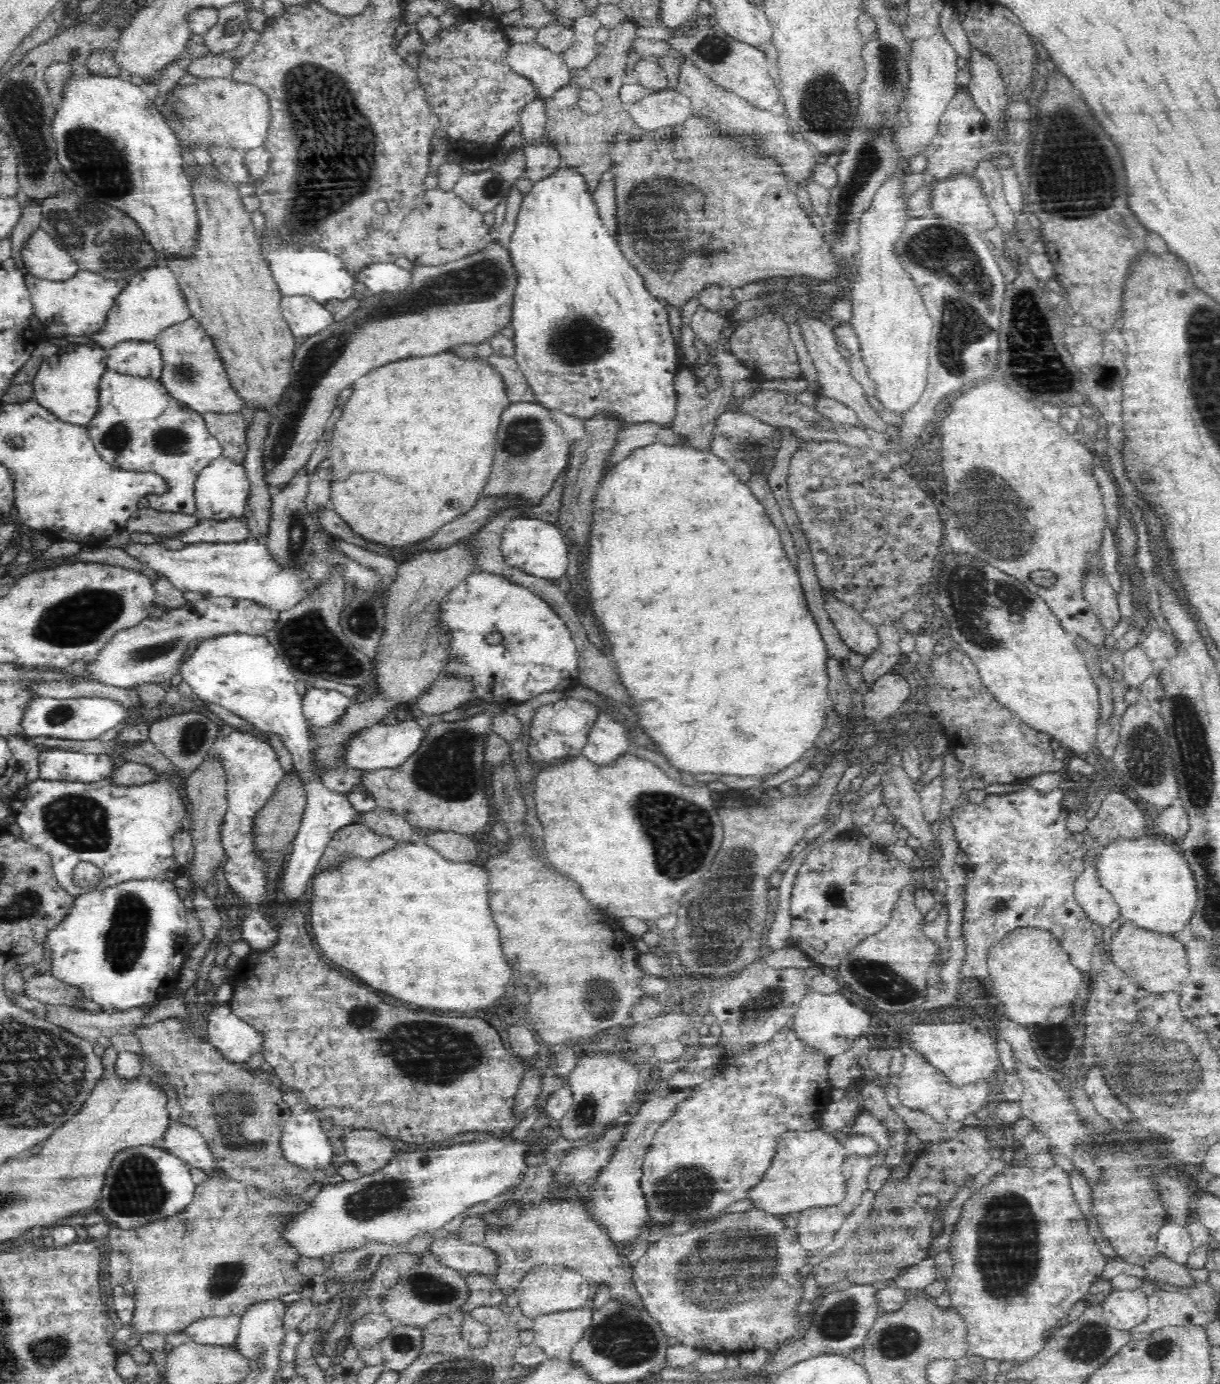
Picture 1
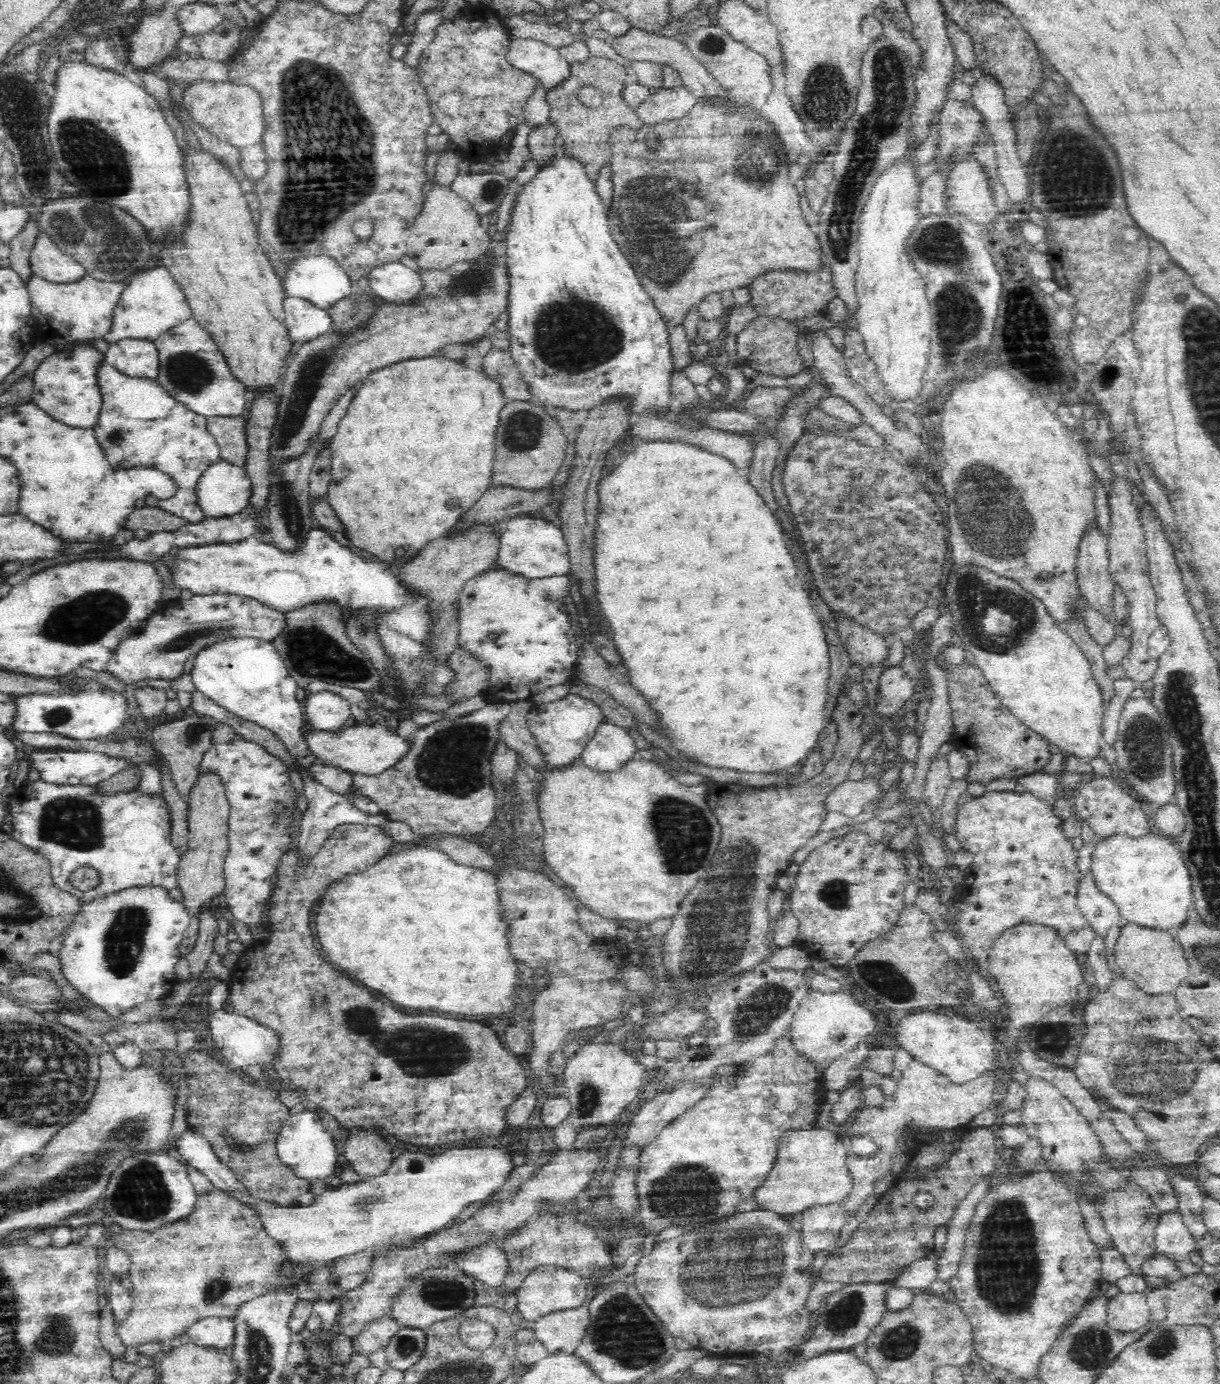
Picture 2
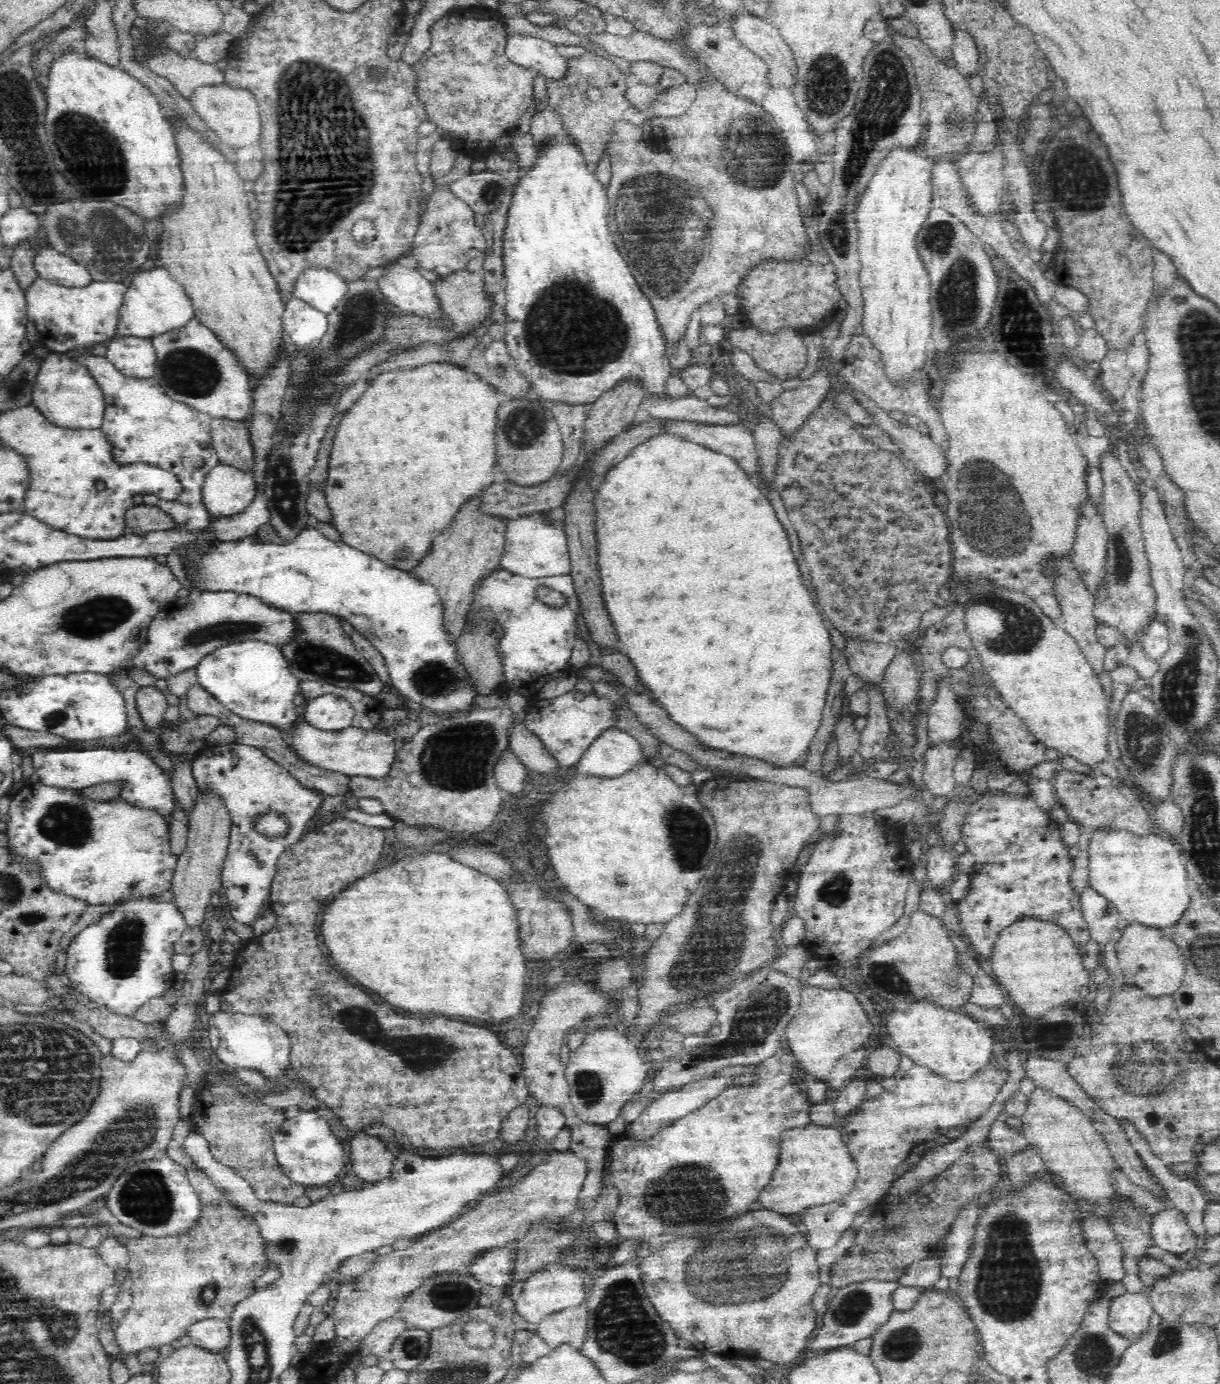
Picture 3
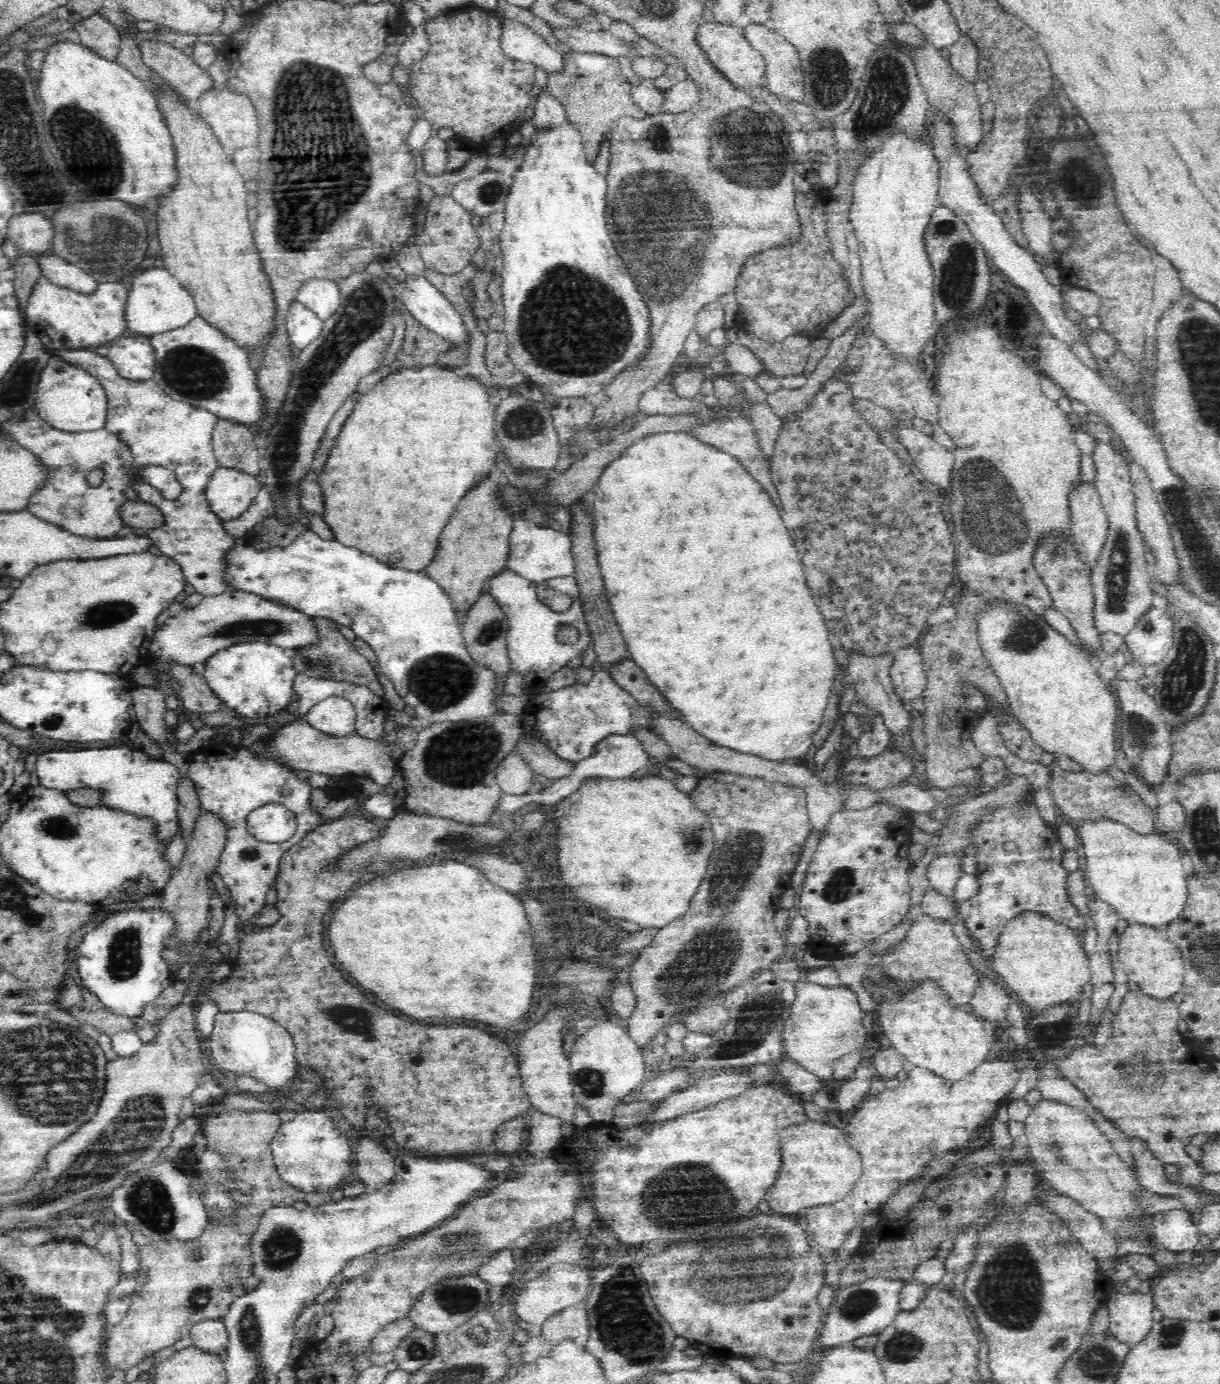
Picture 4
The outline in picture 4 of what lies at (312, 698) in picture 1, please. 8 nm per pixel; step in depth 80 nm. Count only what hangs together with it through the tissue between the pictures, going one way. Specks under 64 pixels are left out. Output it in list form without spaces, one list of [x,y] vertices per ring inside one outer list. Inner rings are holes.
[[[328,696],[308,709],[304,719],[314,728],[334,736],[344,736],[355,730],[357,712],[345,698]]]

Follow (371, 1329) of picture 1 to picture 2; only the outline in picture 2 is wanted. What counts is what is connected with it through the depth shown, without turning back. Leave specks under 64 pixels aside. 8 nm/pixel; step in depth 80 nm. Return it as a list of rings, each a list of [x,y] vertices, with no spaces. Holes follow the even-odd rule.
[[[388,1314],[367,1322],[353,1338],[352,1348],[368,1356],[371,1352],[384,1349],[387,1341],[398,1332],[398,1323]]]

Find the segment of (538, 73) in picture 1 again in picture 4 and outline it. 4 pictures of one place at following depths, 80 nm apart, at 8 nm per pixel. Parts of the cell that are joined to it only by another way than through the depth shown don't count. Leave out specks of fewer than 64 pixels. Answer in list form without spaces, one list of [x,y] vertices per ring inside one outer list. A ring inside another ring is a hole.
[[[501,18],[501,37],[504,52],[518,63],[531,63],[548,74],[562,74],[565,68],[563,54],[526,27],[522,22]]]

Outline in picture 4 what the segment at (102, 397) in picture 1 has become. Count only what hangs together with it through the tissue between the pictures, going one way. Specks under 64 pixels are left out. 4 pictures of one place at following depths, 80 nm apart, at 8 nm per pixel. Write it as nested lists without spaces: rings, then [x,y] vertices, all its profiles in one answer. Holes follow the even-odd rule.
[[[84,349],[76,350],[54,350],[56,354],[66,362],[85,368],[98,382],[104,387],[107,394],[107,417],[105,429],[115,434],[128,448],[134,461],[139,465],[156,465],[175,473],[182,486],[181,496],[177,501],[163,499],[154,488],[138,487],[134,488],[138,497],[147,504],[157,507],[166,519],[163,527],[154,531],[146,531],[145,535],[157,542],[157,547],[161,554],[174,559],[180,566],[186,582],[192,584],[195,592],[202,595],[215,595],[221,592],[232,591],[223,581],[222,558],[225,552],[234,546],[232,537],[226,535],[222,529],[222,520],[211,512],[210,506],[206,501],[206,486],[212,474],[219,468],[218,459],[212,446],[212,429],[219,419],[210,414],[207,410],[192,406],[186,402],[174,400],[166,394],[166,391],[153,379],[130,380],[120,376],[114,363],[106,356],[98,355],[95,352],[88,352]]]

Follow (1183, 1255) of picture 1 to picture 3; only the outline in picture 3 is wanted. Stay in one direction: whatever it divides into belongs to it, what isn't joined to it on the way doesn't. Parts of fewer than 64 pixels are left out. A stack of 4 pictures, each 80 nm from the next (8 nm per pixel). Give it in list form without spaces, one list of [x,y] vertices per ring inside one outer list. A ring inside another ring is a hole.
[[[1173,1206],[1155,1214],[1152,1235],[1156,1248],[1174,1255],[1194,1250],[1198,1239],[1187,1225],[1185,1214]]]

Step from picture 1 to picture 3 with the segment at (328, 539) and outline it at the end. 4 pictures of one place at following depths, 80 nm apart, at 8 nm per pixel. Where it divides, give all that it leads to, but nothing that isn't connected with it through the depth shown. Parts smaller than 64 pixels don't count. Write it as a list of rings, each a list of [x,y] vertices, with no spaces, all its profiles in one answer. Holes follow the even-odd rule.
[[[309,527],[304,533],[298,536],[298,539],[290,545],[284,544],[265,544],[256,538],[247,537],[246,539],[241,539],[236,542],[226,542],[218,544],[218,546],[213,546],[210,548],[200,548],[200,550],[190,550],[185,554],[185,559],[183,560],[183,566],[186,574],[186,582],[192,586],[191,590],[197,590],[198,592],[236,592],[238,594],[246,594],[258,598],[262,603],[273,607],[274,609],[284,610],[290,614],[298,612],[328,612],[334,614],[342,620],[350,622],[354,629],[360,629],[368,635],[368,639],[376,645],[376,649],[386,657],[386,665],[388,665],[389,670],[389,681],[392,686],[396,688],[399,692],[399,697],[403,700],[408,698],[408,700],[413,700],[421,704],[422,708],[430,710],[433,714],[438,714],[438,712],[449,712],[450,716],[461,716],[468,714],[472,709],[476,709],[472,704],[474,704],[474,698],[478,696],[476,692],[473,692],[469,688],[469,684],[465,681],[465,668],[459,664],[457,656],[455,656],[455,650],[457,649],[456,644],[449,642],[447,640],[447,632],[442,628],[442,603],[440,603],[440,598],[435,594],[435,588],[429,584],[422,584],[417,578],[413,578],[409,571],[394,568],[385,562],[380,562],[372,556],[366,556],[364,552],[352,548],[343,541],[333,542],[328,540],[326,536],[322,536],[318,530]]]

